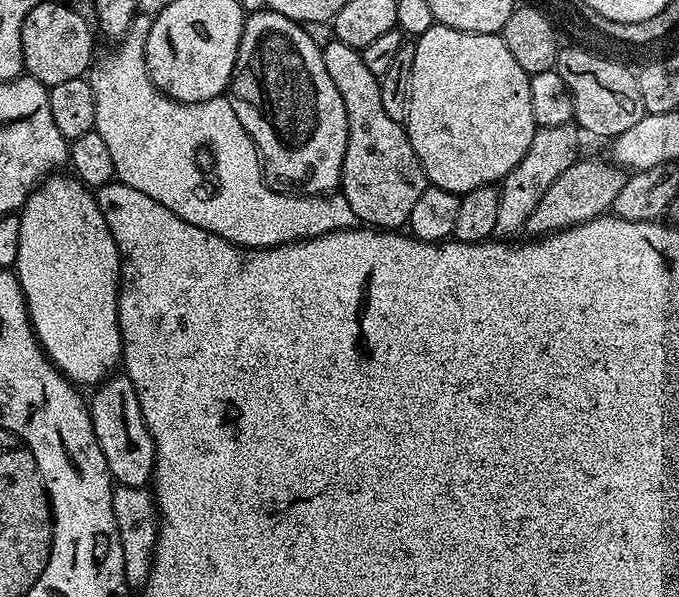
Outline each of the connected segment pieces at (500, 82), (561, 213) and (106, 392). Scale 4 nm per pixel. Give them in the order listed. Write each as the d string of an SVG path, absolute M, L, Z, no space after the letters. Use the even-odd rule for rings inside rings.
M435 23L430 30L426 30L426 34L415 37L414 43L416 49L414 50L414 70L410 74L410 114L406 121L406 131L410 138L410 146L422 166L427 183L434 188L463 194L503 181L504 177L510 174L510 170L514 170L514 166L518 166L518 162L526 158L526 150L530 150L530 142L534 142L534 134L537 130L534 109L530 107L529 73L524 72L522 66L518 66L518 62L514 62L514 57L510 55L510 50L506 50L506 42L500 34L463 32L445 24Z
M577 158L566 170L562 170L550 190L546 190L542 202L538 202L534 214L530 214L523 231L529 232L527 235L532 238L550 236L554 232L573 228L575 224L584 224L595 216L605 215L611 209L614 198L618 198L626 179L625 169L605 160Z
M113 374L95 389L90 396L90 411L94 434L98 438L98 446L102 446L102 454L108 463L108 469L117 485L125 484L131 488L144 488L151 481L152 467L156 465L156 441L146 426L146 418L142 414L142 406L138 402L138 394L134 390L134 382L123 374Z

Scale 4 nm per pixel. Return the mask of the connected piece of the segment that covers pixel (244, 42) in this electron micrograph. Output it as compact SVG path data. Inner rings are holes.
M271 10L245 15L238 58L232 71L230 99L238 122L242 122L246 134L256 144L268 187L297 196L327 196L339 189L348 141L346 106L330 74L326 74L321 48L306 34L302 24Z

